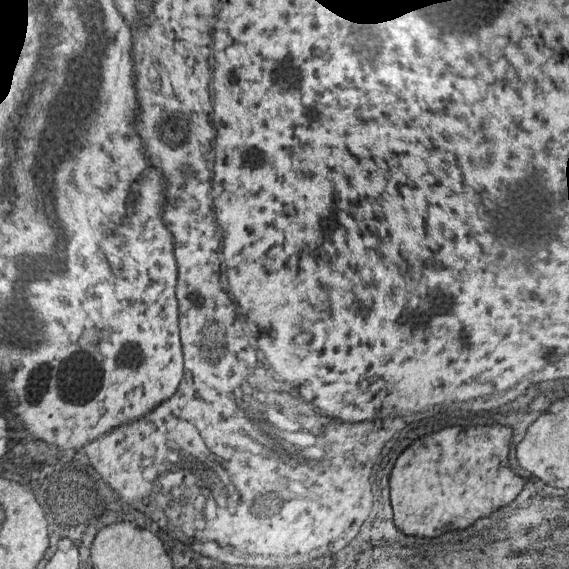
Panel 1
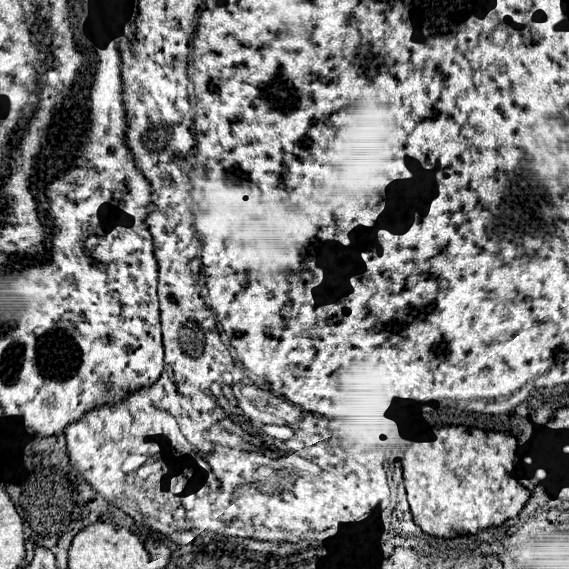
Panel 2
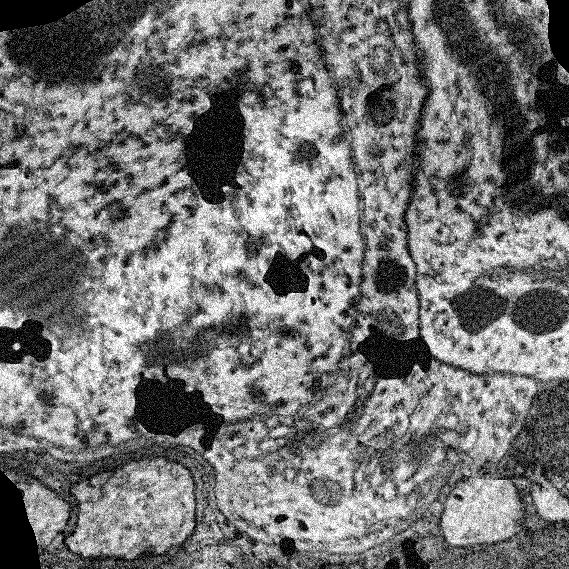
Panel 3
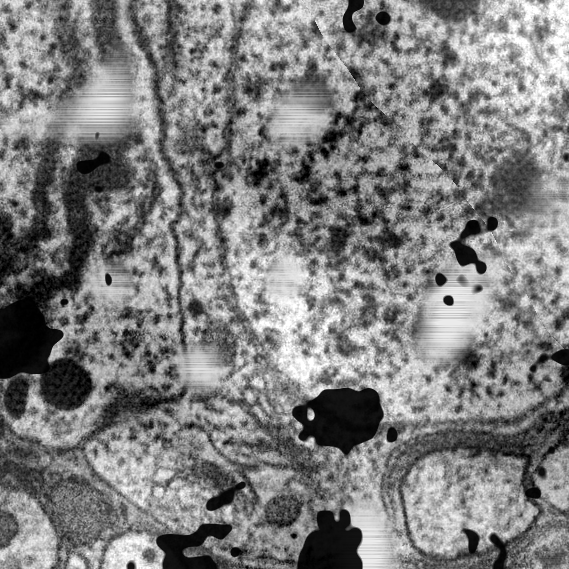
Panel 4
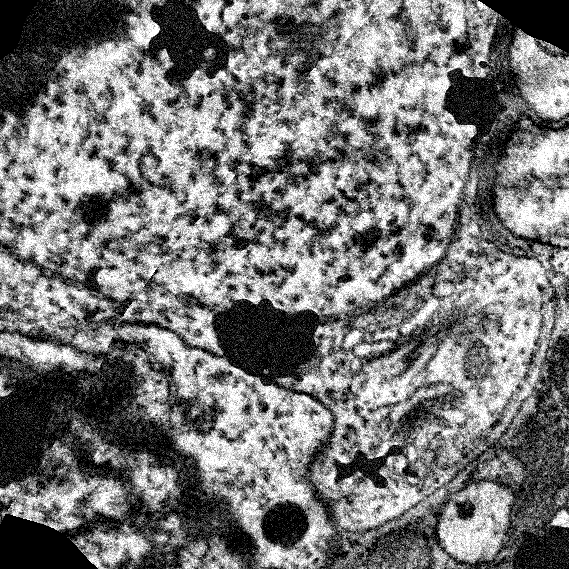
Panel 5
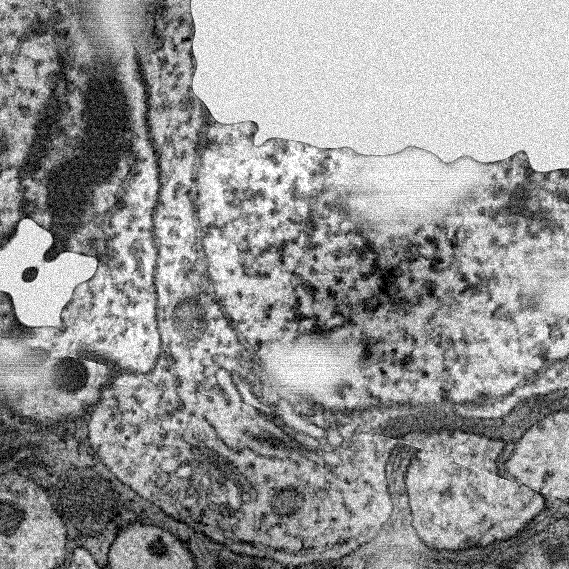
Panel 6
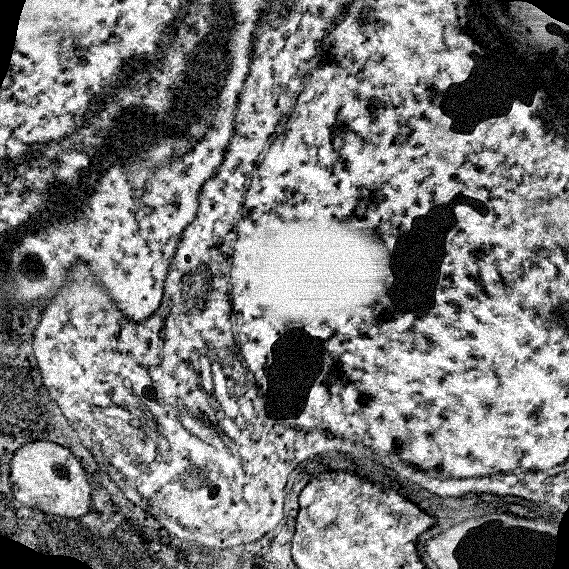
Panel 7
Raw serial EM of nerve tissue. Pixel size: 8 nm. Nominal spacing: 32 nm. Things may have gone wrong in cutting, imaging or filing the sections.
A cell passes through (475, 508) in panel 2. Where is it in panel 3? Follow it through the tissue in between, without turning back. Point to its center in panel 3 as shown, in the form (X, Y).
(141, 506)

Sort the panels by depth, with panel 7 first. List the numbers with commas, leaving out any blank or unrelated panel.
7, 6, 5, 4, 2, 1, 3

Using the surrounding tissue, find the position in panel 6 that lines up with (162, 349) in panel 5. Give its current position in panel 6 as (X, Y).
(136, 189)

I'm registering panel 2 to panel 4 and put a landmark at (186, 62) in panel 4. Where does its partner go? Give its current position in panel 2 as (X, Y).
(150, 53)

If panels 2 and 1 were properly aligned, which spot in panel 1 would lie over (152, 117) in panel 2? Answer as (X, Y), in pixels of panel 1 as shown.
(173, 108)

